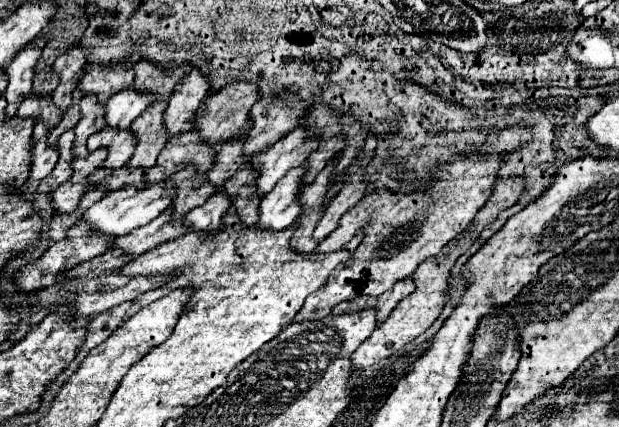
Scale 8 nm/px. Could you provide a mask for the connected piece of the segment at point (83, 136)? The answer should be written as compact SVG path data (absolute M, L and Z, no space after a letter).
M83 97L81 99L81 119L75 127L75 141L73 141L73 155L75 157L87 157L87 137L101 131L105 127L103 121L103 105L95 101L95 97Z

